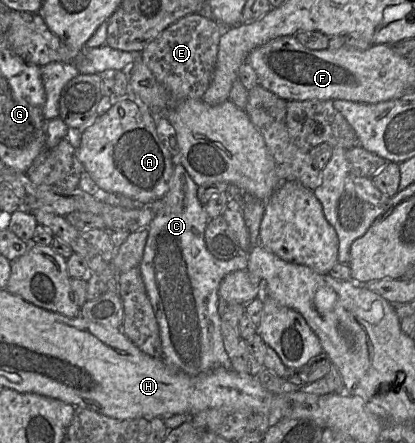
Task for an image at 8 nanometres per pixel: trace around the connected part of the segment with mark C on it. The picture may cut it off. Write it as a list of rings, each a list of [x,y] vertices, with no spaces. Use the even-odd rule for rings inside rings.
[[[180,163],[175,164],[169,190],[159,201],[148,205],[156,214],[147,227],[148,236],[139,264],[145,290],[159,327],[162,359],[169,366],[190,376],[218,367],[232,369],[220,329],[221,316],[217,310],[218,290],[220,282],[228,273],[245,270],[248,264],[248,251],[243,251],[229,260],[219,260],[208,251],[204,241],[204,231],[210,217],[197,198],[197,189],[198,185],[194,183],[185,168]]]

